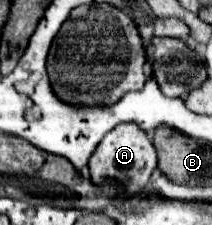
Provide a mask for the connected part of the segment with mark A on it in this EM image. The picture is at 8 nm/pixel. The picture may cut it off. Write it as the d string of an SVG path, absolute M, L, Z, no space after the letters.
M118 124L118 128L110 130L102 138L98 148L94 150L94 156L90 156L88 166L90 166L90 178L96 184L104 178L116 178L126 186L124 192L128 196L138 196L144 192L148 178L150 178L152 170L156 168L154 142L150 140L148 132L142 132L142 128L138 128L138 124Z

